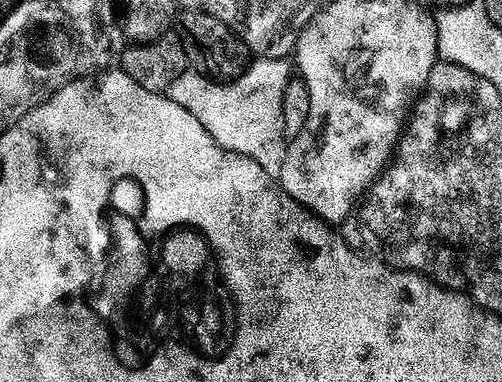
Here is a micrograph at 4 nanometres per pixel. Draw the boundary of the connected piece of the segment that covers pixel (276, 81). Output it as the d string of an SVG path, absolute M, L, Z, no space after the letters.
M256 58L243 74L230 81L216 81L202 70L188 69L173 83L169 94L181 109L193 113L205 125L205 133L217 145L253 157L267 175L277 177L285 165L289 146L289 136L283 132L283 98L293 82L291 71L293 75L292 64L287 59L261 58Z

